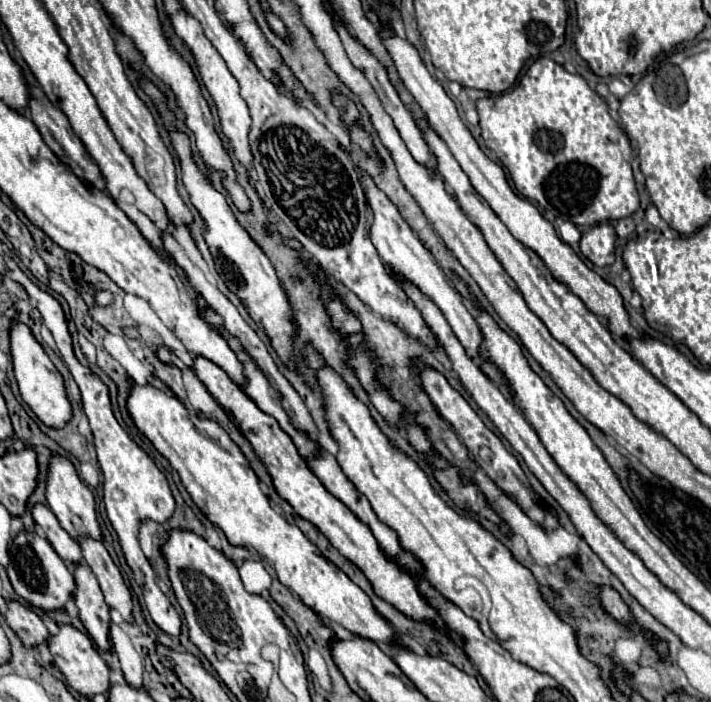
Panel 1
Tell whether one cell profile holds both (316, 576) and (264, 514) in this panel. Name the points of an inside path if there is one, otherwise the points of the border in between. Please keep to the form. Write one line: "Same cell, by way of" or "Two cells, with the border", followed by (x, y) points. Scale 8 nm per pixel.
Same cell, by way of (286, 549)

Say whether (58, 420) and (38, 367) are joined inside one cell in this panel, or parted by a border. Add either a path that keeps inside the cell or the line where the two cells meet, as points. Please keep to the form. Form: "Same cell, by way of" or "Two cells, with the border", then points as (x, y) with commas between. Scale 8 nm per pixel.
Same cell, by way of (59, 411)

